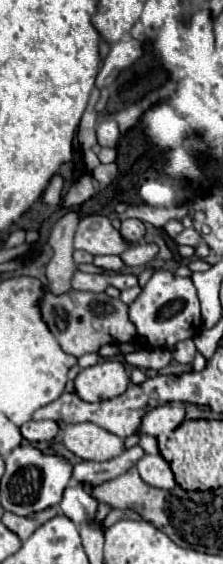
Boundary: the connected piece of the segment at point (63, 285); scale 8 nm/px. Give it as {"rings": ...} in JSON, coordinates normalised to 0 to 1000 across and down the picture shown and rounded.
{"rings":[[[300,376],[283,387],[256,390],[256,397],[229,404],[211,433],[238,440],[238,457],[211,468],[211,496],[220,514],[256,518],[309,518],[318,514],[318,493],[345,479],[327,461],[327,415],[354,397],[354,376]]]}

